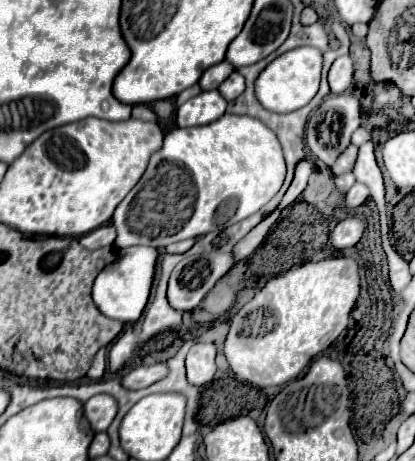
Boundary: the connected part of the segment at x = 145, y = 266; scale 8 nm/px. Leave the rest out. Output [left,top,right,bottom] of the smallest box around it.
[92,246,158,322]

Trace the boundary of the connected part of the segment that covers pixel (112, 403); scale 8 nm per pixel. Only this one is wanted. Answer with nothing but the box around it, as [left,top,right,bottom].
[84,394,118,432]

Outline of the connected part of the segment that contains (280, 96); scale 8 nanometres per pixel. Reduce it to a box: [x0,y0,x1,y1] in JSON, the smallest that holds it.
[256,46,322,114]

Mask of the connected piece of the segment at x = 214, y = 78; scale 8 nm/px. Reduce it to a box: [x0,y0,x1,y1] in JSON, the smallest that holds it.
[198,60,234,90]

